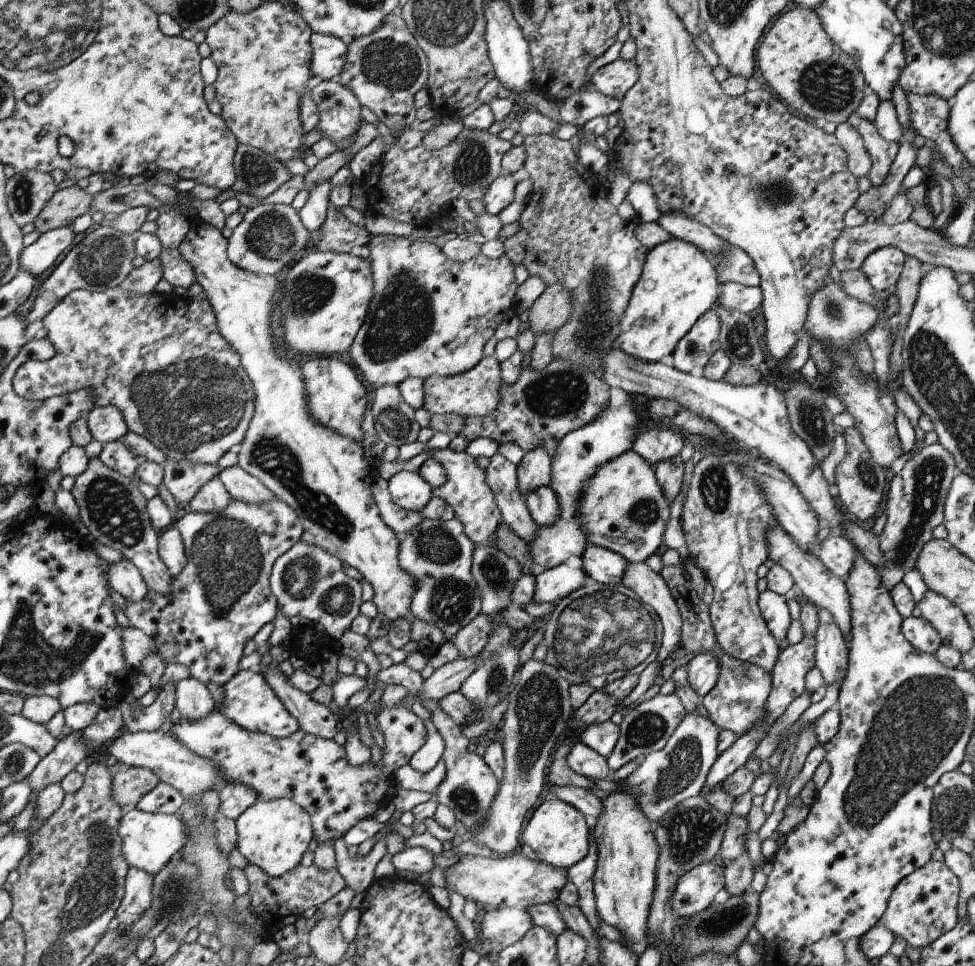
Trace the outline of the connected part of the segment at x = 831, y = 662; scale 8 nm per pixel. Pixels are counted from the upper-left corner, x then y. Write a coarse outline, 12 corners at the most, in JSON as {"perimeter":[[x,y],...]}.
{"perimeter":[[818,606],[815,666],[842,682],[849,648],[832,613]]}

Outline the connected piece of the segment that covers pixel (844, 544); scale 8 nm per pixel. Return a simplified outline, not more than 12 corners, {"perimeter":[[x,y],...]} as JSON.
{"perimeter":[[833,533],[819,542],[816,555],[845,581],[856,563],[856,546]]}

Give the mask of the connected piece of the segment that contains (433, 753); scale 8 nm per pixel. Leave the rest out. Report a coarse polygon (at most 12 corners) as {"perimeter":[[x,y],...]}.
{"perimeter":[[431,719],[423,723],[426,742],[409,765],[430,772],[443,758],[444,739]]}

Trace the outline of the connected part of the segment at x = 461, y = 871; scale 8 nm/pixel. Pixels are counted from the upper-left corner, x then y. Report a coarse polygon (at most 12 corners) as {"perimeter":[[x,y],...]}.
{"perimeter":[[518,851],[464,855],[448,888],[494,908],[553,903],[563,868]]}

